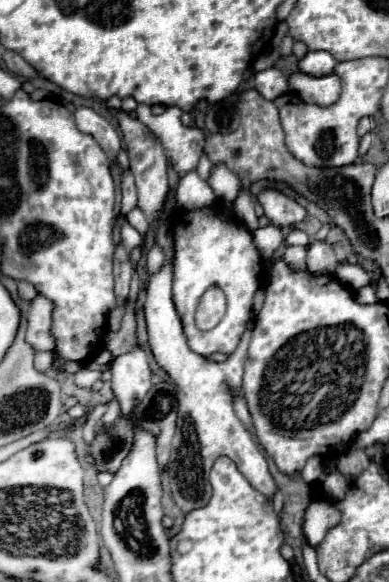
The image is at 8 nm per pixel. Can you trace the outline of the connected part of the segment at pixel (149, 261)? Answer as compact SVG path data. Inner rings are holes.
M154 246L146 252L146 268L150 274L156 272L162 266L162 262L164 262L164 256L162 256L162 250L158 246Z

